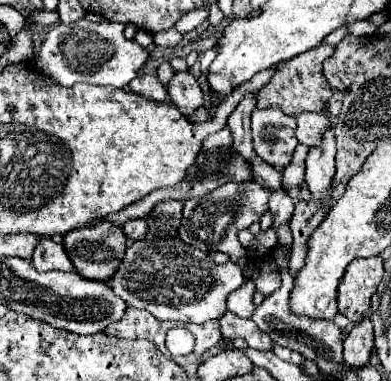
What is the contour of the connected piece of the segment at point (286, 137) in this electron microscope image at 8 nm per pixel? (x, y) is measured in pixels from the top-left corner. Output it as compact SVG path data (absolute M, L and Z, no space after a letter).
M277 107L255 109L251 113L251 131L255 153L277 171L283 171L297 147L295 117L281 113Z

